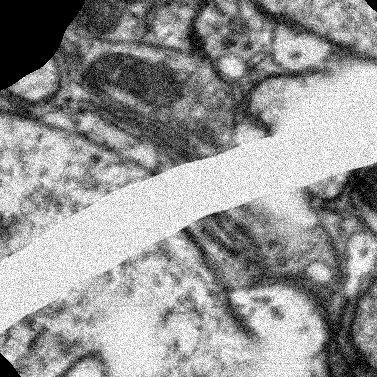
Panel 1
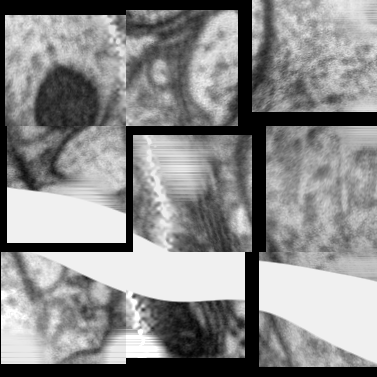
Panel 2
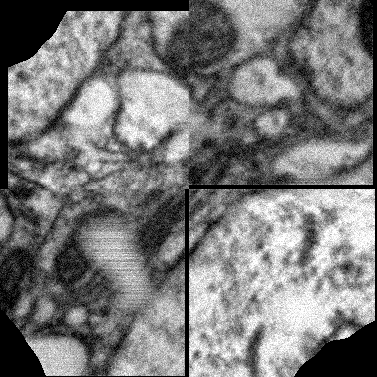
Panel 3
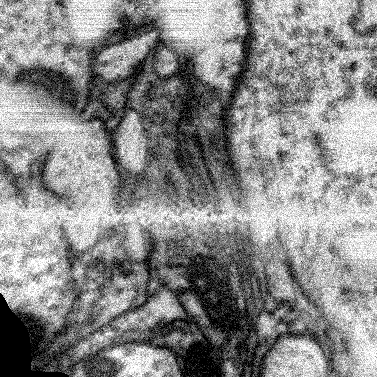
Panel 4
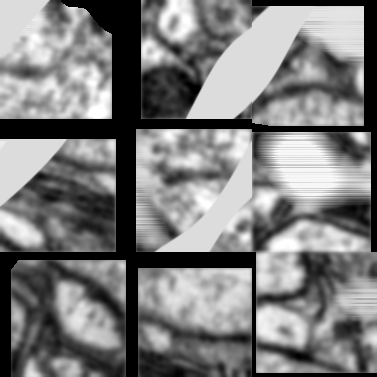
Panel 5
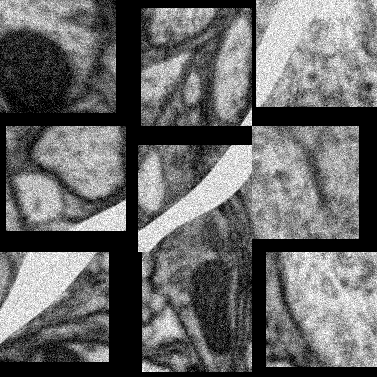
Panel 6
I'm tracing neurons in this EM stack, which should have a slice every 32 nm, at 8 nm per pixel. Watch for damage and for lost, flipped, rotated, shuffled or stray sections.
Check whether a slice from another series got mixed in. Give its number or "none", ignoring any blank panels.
none

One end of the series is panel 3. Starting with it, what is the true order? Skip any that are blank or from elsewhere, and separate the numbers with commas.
3, 5, 6, 4, 2, 1

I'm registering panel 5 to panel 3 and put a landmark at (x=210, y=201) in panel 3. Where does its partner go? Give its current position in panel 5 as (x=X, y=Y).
(x=66, y=178)

